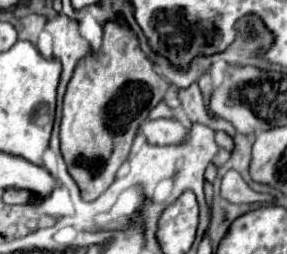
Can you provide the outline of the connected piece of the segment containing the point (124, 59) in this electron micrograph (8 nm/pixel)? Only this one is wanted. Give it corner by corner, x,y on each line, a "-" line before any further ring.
108,22
104,26
104,42
98,56
88,54
86,58
82,58
82,62
78,62
72,80
68,82
64,108
62,108
62,124
60,124
62,156
84,200
96,200
114,182
118,168
128,158
138,126
148,118
148,110
162,100
168,88
170,84
152,70
152,62
140,50
136,36
126,26

